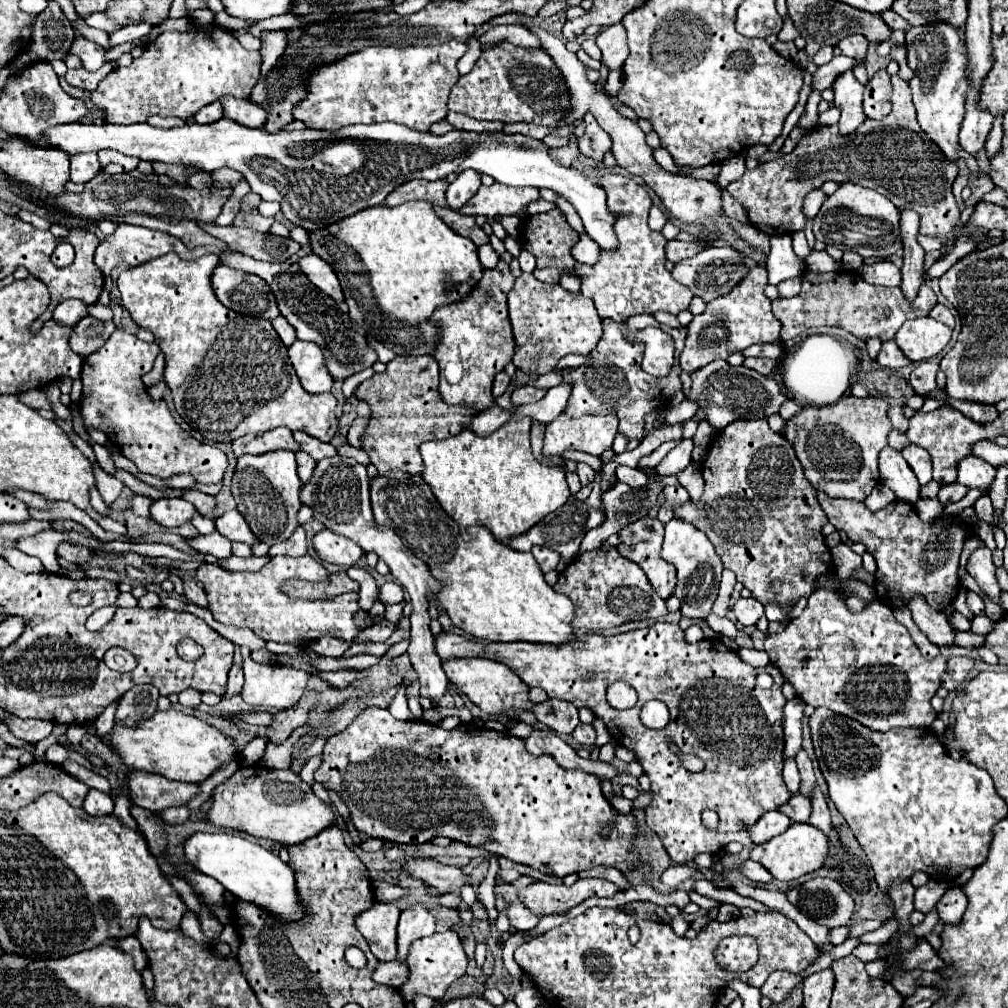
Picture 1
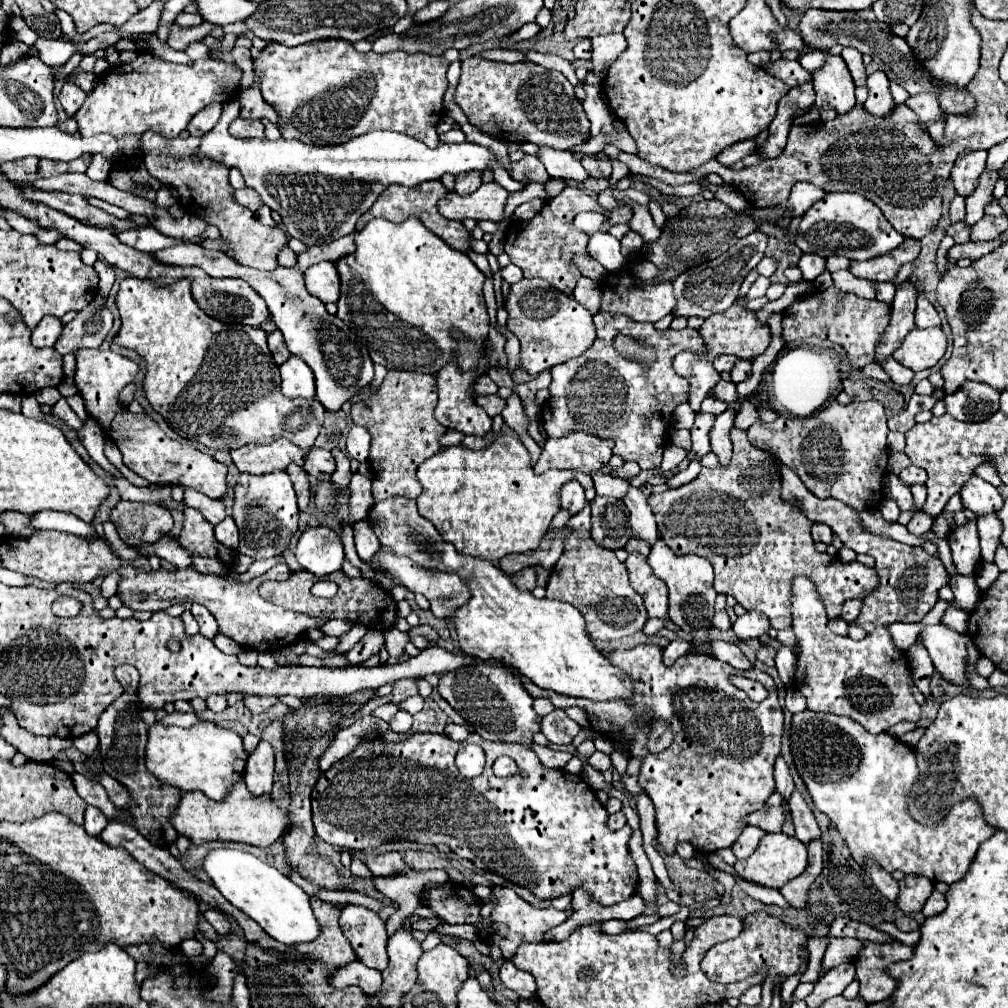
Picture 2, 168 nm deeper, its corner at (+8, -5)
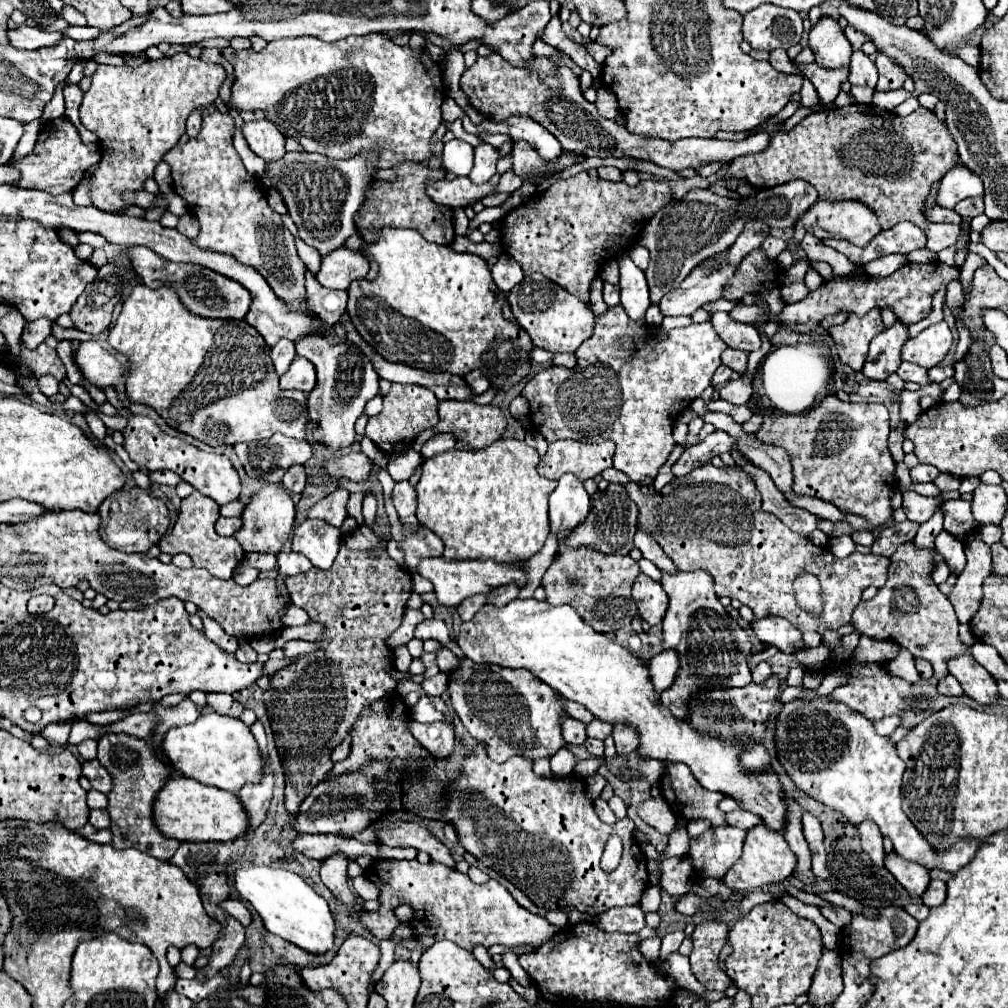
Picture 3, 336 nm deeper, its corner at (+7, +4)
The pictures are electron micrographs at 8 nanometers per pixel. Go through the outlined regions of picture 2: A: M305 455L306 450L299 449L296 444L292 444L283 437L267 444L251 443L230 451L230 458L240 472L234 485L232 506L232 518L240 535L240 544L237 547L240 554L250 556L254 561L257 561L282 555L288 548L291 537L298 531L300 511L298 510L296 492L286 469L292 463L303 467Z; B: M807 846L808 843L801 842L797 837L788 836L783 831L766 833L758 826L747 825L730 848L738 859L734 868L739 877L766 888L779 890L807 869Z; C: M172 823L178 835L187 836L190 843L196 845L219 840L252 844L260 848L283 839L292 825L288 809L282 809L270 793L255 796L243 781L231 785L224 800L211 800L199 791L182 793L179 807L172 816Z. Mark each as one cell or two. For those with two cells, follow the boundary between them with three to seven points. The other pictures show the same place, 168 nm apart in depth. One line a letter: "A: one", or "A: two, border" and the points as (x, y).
A: two, border (285, 471), (277, 469), (258, 474), (247, 471), (240, 473)
B: two, border (765, 832), (756, 848), (747, 857), (738, 859)
C: one

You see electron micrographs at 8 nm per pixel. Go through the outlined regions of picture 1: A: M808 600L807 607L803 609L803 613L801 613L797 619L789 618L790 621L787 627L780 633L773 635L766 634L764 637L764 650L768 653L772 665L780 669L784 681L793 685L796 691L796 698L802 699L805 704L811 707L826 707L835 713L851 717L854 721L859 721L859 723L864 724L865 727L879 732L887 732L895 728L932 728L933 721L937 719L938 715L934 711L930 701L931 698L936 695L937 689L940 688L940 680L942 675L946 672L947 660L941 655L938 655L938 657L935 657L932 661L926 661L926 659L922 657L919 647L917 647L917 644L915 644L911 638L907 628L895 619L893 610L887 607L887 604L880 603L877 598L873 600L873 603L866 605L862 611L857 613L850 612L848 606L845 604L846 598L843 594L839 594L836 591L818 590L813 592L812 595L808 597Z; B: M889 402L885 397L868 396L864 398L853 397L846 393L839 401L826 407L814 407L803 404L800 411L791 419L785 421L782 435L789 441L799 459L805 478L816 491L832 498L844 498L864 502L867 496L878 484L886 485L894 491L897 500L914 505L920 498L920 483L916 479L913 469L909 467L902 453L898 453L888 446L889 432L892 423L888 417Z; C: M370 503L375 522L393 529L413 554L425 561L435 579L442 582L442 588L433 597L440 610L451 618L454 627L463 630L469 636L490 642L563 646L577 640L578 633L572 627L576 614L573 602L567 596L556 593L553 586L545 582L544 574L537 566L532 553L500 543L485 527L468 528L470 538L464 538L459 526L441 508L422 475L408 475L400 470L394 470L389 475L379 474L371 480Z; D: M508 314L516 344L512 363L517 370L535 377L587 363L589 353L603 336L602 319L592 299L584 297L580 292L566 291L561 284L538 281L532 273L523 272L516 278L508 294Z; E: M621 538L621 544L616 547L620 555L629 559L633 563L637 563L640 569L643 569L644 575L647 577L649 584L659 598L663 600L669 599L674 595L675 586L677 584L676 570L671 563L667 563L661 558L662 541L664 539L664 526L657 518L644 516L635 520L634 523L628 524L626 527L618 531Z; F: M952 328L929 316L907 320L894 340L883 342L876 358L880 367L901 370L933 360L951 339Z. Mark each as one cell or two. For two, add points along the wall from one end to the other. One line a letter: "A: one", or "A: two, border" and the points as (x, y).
A: one
B: two, border (887, 446), (879, 452), (877, 459), (879, 480), (881, 482)
C: one
D: two, border (587, 356), (570, 352), (556, 363), (552, 369), (553, 371)
E: one
F: two, border (894, 339), (898, 348), (913, 364)

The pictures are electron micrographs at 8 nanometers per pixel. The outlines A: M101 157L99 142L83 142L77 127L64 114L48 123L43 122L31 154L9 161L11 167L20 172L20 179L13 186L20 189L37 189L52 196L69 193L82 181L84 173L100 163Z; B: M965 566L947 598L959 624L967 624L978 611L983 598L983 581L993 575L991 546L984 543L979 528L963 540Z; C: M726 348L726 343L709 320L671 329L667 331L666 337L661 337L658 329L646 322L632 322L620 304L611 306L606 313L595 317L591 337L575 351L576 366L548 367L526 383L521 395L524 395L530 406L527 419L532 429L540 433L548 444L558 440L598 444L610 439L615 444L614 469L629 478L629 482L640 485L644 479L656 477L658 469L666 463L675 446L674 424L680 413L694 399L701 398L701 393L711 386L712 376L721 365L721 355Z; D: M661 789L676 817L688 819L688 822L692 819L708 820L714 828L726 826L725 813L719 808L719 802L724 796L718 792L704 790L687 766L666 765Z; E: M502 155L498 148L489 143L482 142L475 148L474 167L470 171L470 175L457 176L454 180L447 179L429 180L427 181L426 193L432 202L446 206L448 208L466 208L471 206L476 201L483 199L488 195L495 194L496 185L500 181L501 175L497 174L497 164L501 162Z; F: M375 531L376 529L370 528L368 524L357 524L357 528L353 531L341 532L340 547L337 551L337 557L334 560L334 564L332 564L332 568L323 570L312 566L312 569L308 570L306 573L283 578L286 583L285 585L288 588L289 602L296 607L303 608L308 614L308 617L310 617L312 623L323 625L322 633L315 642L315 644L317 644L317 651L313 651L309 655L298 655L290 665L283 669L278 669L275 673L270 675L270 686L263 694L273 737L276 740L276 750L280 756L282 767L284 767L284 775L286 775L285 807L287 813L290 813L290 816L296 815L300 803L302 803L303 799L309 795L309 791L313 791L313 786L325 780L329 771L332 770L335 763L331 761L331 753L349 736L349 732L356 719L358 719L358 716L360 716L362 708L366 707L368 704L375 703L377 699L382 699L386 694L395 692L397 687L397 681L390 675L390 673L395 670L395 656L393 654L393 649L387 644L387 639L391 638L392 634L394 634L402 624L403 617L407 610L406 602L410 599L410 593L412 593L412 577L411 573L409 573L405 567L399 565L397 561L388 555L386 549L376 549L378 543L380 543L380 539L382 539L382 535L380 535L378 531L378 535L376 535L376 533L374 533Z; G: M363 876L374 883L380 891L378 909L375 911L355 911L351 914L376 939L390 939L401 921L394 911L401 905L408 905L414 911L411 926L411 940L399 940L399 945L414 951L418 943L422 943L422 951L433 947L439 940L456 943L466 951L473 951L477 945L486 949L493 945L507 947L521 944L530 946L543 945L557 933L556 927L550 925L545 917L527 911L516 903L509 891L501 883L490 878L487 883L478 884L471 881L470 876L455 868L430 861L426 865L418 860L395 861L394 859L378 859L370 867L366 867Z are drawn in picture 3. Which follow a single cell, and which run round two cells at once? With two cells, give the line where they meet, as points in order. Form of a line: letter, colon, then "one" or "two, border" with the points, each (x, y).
A: one
B: one
C: one
D: one
E: two, border (496, 174), (482, 183), (474, 182), (467, 175)
F: one
G: one

